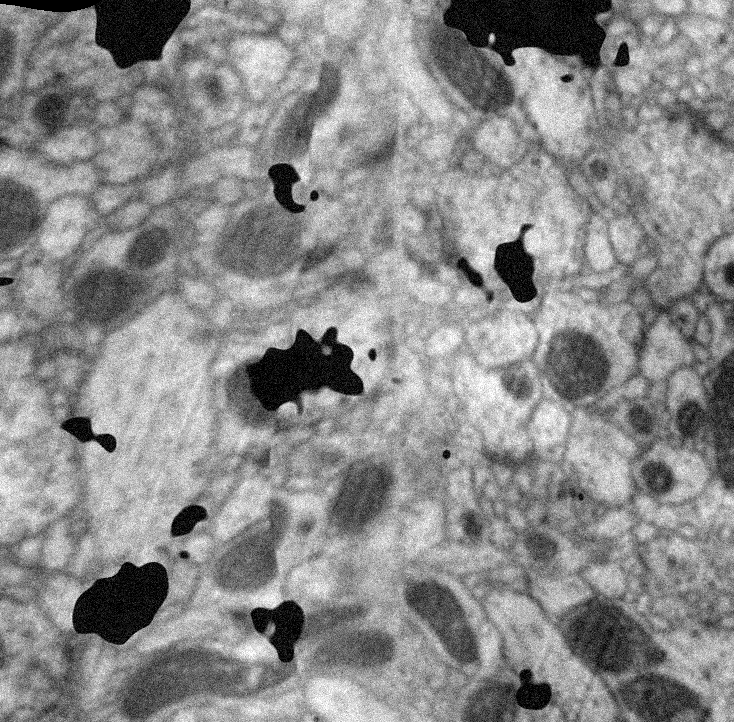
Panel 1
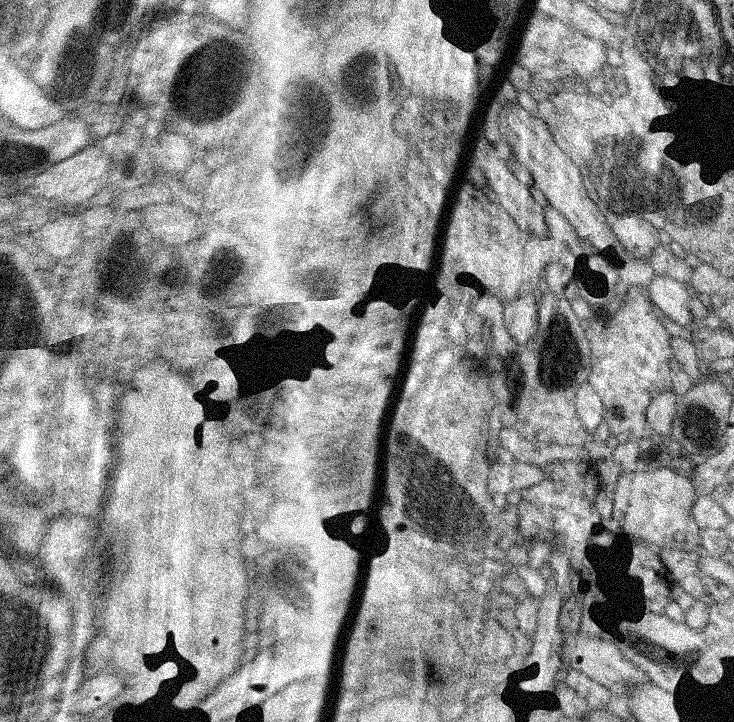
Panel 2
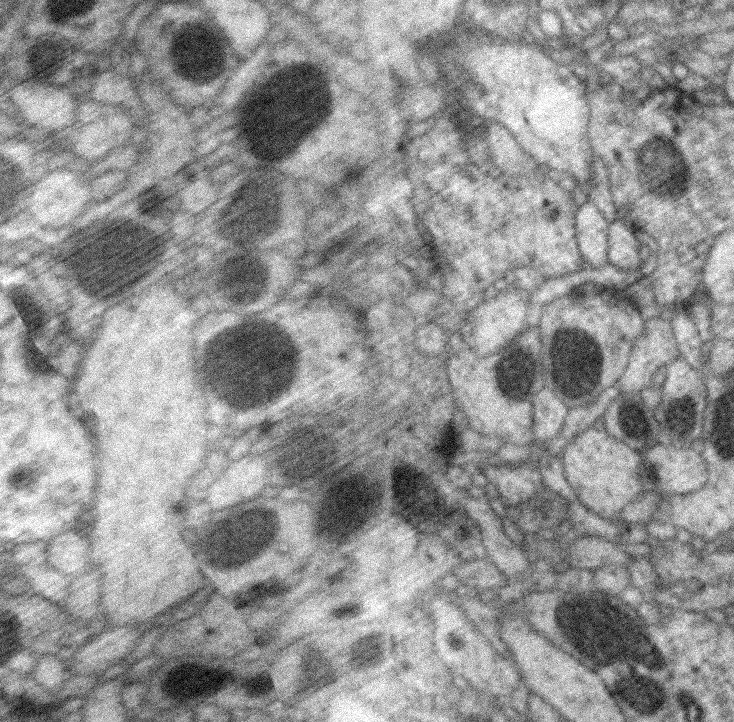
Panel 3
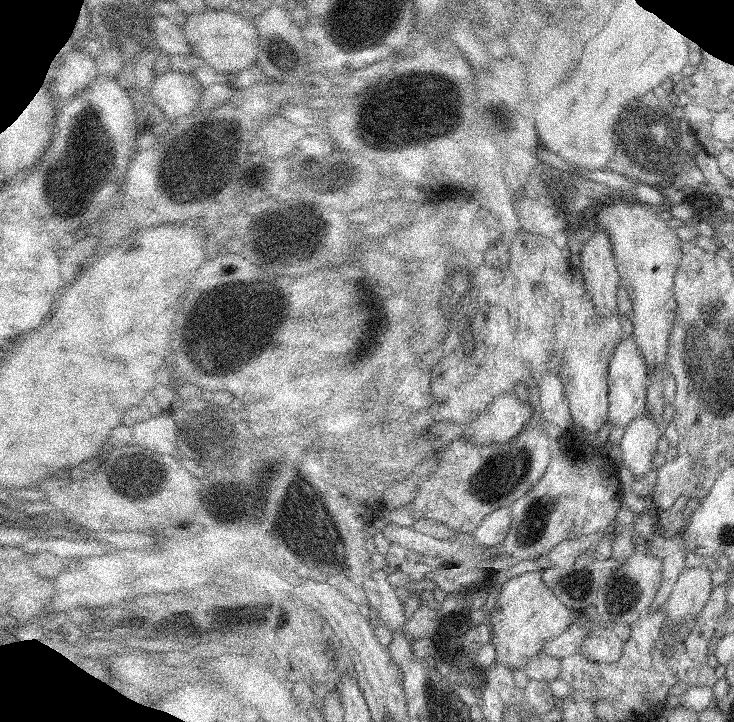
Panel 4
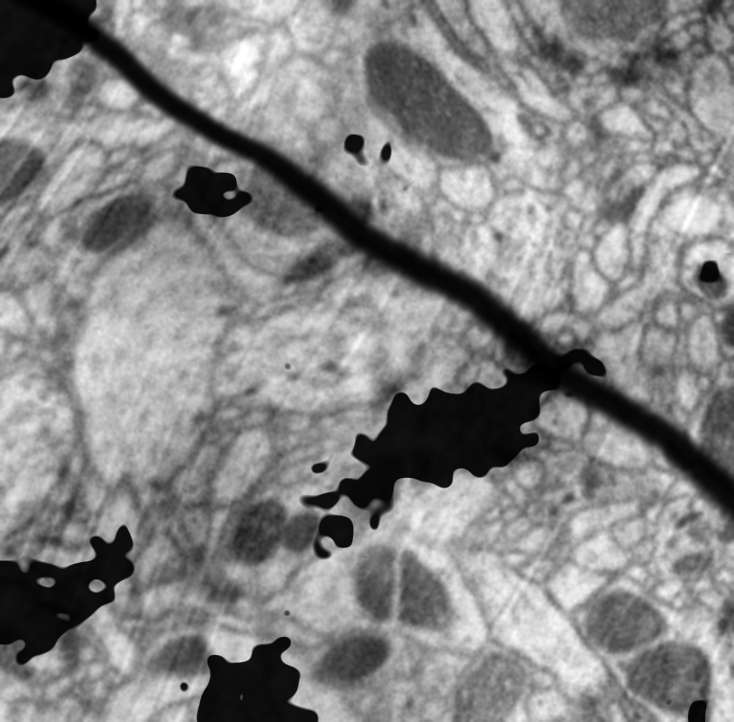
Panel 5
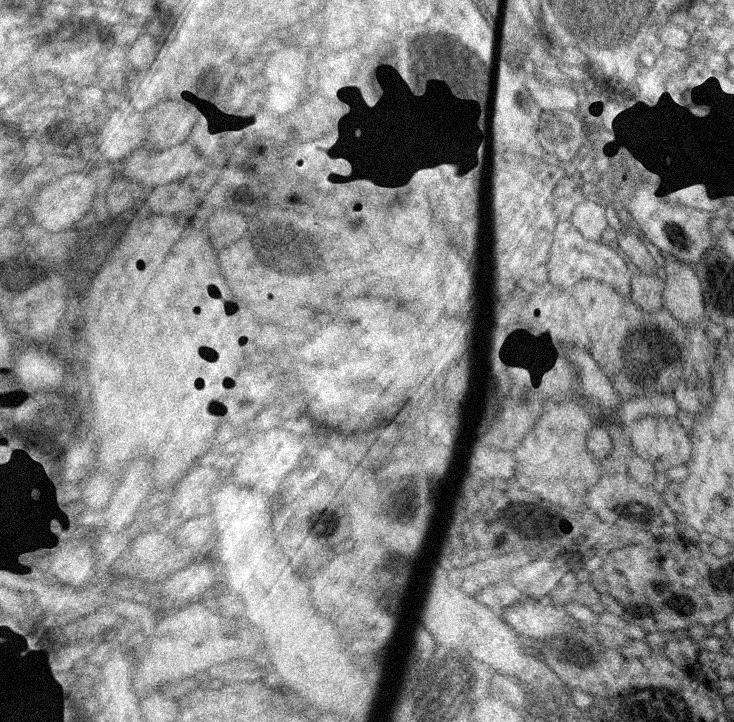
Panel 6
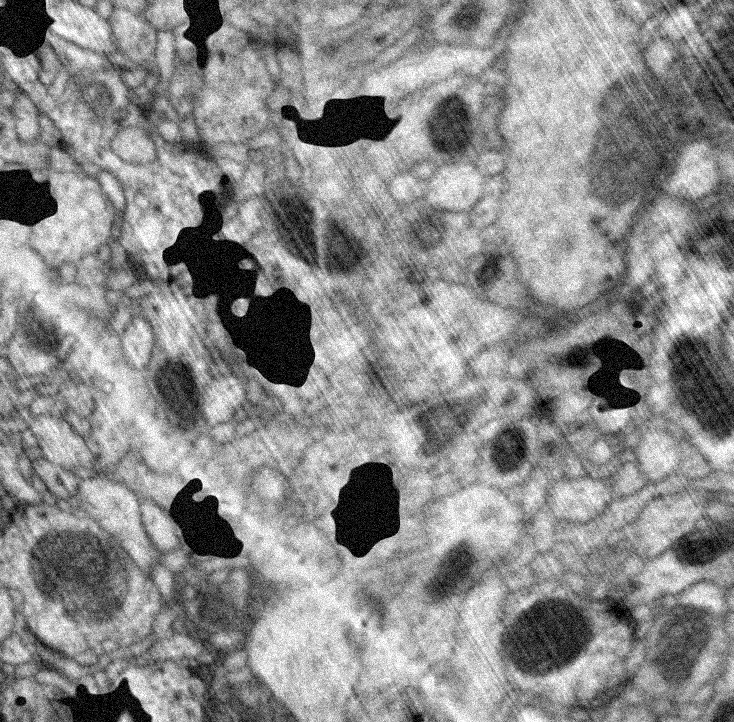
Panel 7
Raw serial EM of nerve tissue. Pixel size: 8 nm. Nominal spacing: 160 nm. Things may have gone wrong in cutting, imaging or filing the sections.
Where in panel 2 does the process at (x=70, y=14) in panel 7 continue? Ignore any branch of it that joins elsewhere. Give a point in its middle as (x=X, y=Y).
(x=600, y=658)

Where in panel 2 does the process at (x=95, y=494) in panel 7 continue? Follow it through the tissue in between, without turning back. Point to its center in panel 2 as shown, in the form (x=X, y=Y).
(x=560, y=179)

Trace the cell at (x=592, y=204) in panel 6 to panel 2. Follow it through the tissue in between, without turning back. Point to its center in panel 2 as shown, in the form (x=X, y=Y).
(x=673, y=299)

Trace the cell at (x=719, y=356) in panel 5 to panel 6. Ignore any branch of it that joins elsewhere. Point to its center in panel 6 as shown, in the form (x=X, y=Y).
(x=684, y=293)

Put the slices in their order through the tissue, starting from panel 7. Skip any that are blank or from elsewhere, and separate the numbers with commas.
7, 2, 4, 3, 1, 5, 6

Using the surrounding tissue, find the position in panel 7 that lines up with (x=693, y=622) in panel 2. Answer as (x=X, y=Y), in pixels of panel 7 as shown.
(x=39, y=95)

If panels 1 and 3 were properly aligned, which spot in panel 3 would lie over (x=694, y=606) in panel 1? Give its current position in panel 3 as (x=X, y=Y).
(x=683, y=604)

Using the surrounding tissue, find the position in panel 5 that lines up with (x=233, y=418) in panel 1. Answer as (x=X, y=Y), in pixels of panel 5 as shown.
(x=239, y=378)

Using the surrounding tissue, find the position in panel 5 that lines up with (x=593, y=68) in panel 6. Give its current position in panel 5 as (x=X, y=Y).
(x=608, y=81)

